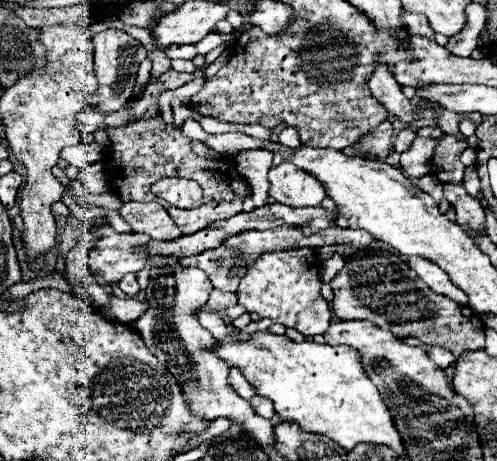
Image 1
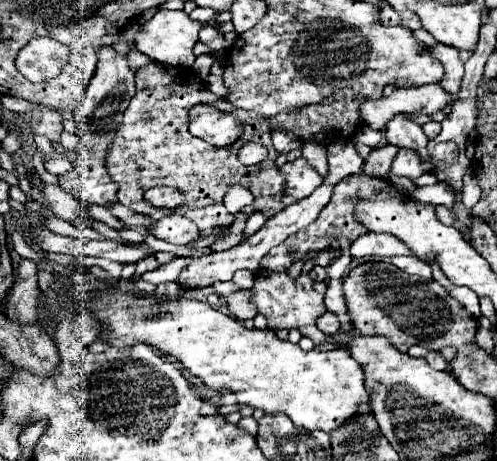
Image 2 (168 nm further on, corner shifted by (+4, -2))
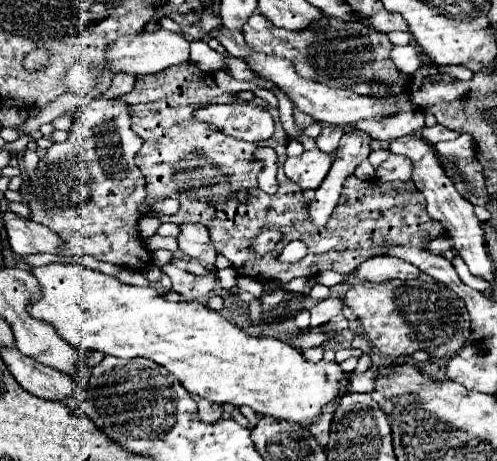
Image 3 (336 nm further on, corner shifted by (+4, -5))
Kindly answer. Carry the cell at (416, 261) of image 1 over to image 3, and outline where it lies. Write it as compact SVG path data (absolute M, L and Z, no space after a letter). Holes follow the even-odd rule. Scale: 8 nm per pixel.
M373 257L367 259L365 263L361 263L353 273L353 277L361 279L361 281L373 281L373 283L385 283L391 279L401 279L401 281L409 281L409 279L417 279L419 277L419 269L399 257Z

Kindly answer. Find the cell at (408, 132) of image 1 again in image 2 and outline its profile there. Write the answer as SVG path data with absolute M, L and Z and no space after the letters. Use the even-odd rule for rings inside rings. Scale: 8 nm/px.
M385 144L381 148L375 148L371 152L371 156L365 160L365 166L363 166L363 172L369 174L369 176L375 176L375 178L381 178L385 180L389 176L389 170L391 170L391 162L397 154L397 146L393 144Z

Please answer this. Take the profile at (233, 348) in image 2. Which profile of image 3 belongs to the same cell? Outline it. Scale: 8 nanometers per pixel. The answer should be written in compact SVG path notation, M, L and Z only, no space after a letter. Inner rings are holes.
M49 263L49 265L43 265L43 267L35 267L31 269L33 277L39 281L39 287L41 287L41 297L37 301L31 301L31 305L27 307L27 313L35 319L41 319L41 321L47 321L51 323L57 333L73 347L77 347L79 351L99 351L103 355L113 355L113 357L121 357L121 359L131 359L131 357L145 357L145 359L151 359L159 365L163 365L165 369L169 369L179 381L181 385L191 393L191 395L197 395L197 397L205 397L209 399L211 403L231 403L235 407L241 407L241 405L249 405L255 413L259 415L271 415L271 417L277 417L277 419L285 419L285 421L291 421L291 423L305 423L305 421L313 421L319 417L319 411L337 397L339 389L341 387L347 387L349 389L349 375L341 371L341 367L337 363L327 363L327 361L319 361L319 363L309 363L305 361L303 353L293 349L289 343L283 343L283 341L269 341L273 337L249 337L243 329L239 329L235 323L231 323L229 319L225 319L221 313L217 311L211 311L207 307L199 307L197 309L197 303L169 303L167 299L163 299L161 291L153 289L153 287L133 287L133 285L127 285L127 283L121 283L117 277L111 277L111 275L105 275L105 273L99 273L99 271L93 271L85 265L79 265L79 263Z

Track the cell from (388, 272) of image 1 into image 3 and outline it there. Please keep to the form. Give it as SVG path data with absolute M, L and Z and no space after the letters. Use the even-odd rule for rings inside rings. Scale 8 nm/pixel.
M425 273L411 283L397 279L387 283L357 283L347 291L345 305L361 319L369 341L387 357L409 357L419 349L435 359L453 357L471 337L465 303Z

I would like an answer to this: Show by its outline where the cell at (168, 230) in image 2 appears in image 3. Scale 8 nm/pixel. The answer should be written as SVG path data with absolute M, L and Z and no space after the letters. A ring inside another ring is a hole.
M181 225L181 235L177 241L179 249L191 259L199 259L207 267L215 265L217 251L209 239L209 229L205 229L205 225Z

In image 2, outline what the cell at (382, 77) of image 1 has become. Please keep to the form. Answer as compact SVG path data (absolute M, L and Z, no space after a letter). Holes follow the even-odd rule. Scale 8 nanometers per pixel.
M397 114L387 122L387 132L385 138L389 144L395 144L399 148L413 148L421 154L423 158L423 170L431 172L433 164L429 164L429 154L427 154L427 138L421 130L419 124L409 120L405 114Z

